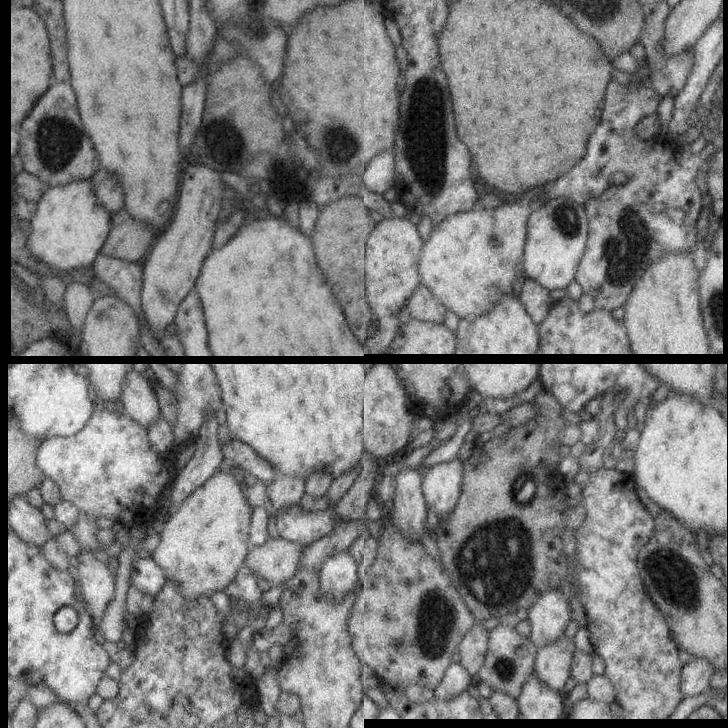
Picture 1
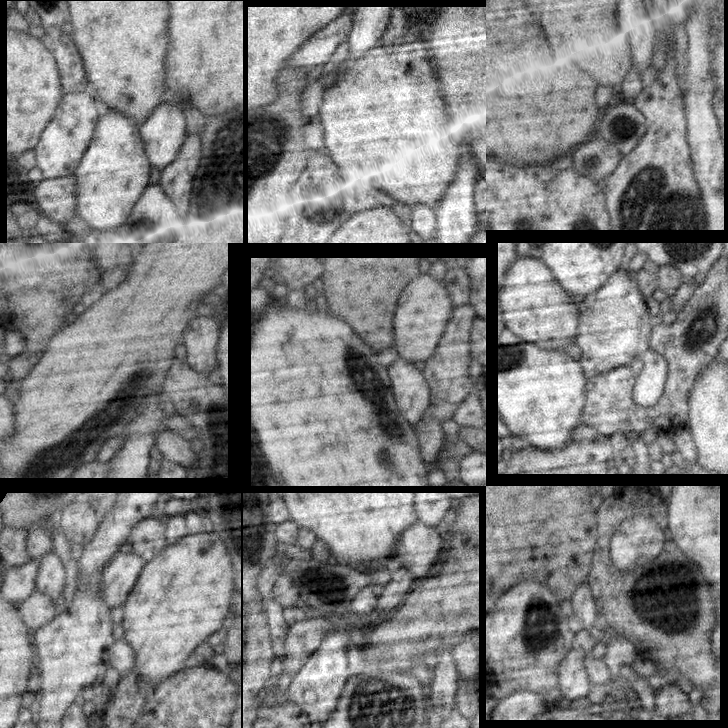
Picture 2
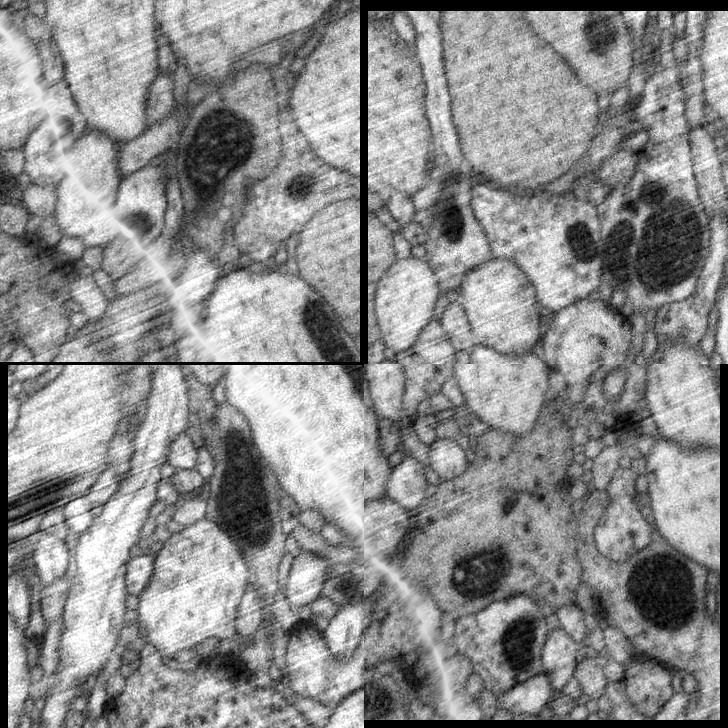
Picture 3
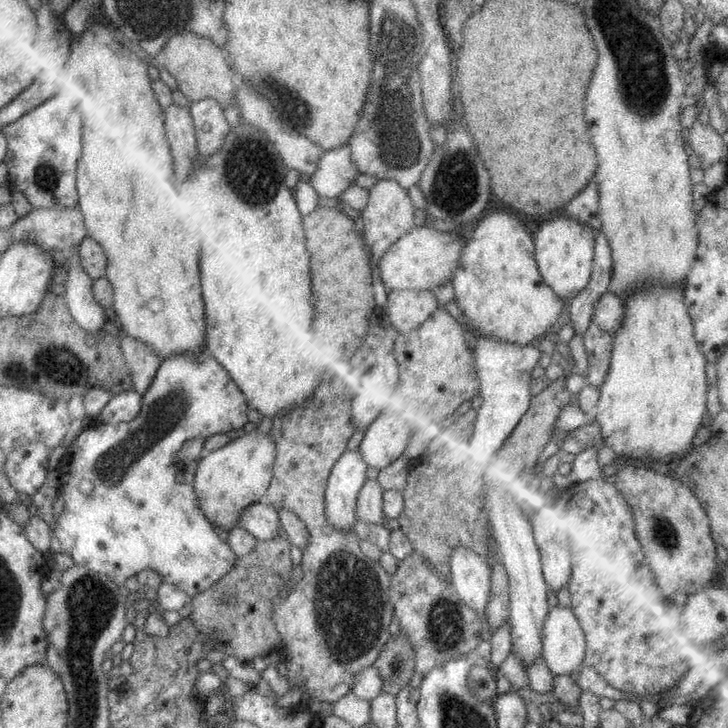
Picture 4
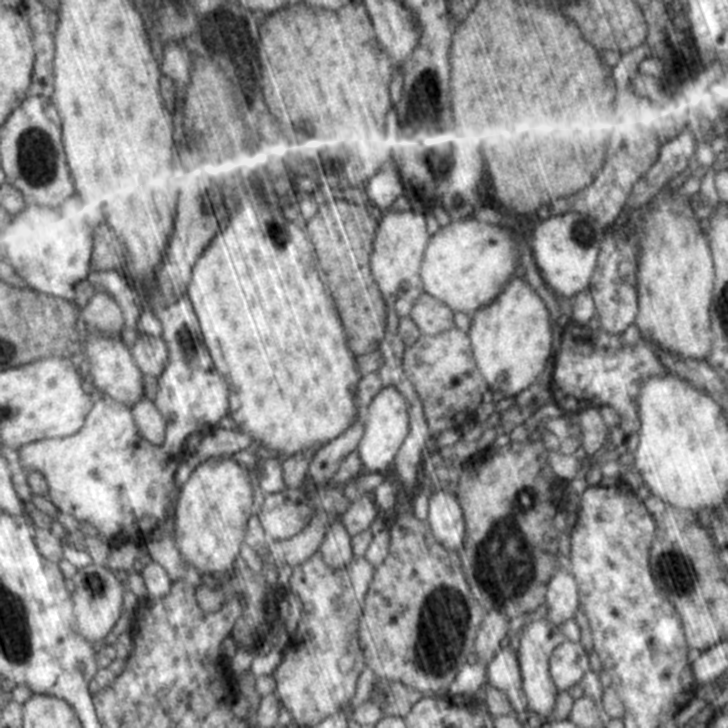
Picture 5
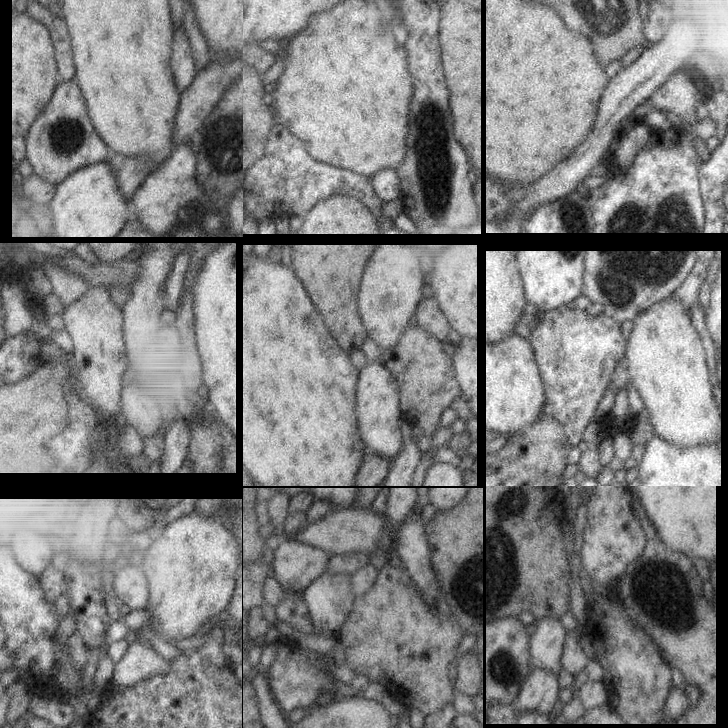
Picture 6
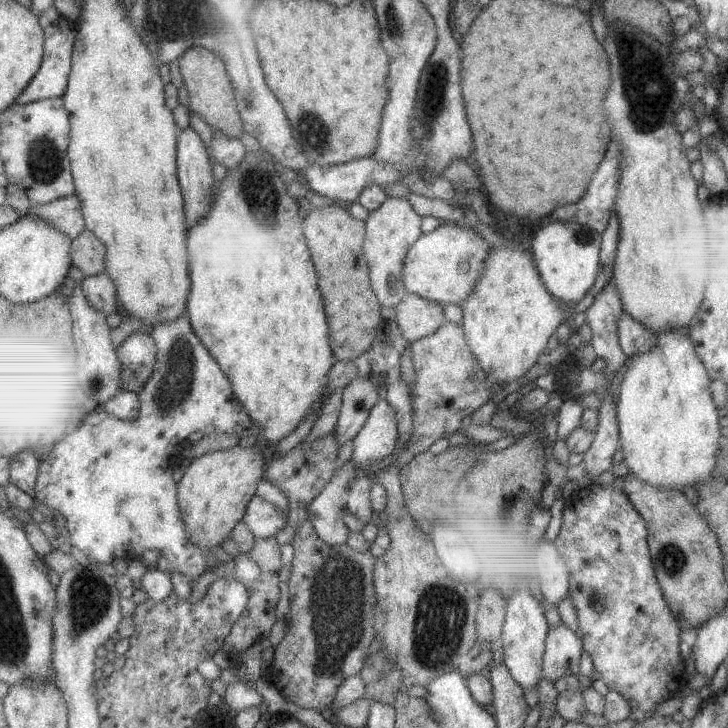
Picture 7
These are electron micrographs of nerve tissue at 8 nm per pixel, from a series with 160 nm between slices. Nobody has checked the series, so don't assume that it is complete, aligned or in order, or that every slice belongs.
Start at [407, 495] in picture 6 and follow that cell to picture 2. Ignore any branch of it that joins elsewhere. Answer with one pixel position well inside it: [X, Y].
[431, 501]

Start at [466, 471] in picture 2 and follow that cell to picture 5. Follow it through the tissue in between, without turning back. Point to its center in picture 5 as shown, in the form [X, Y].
[445, 519]

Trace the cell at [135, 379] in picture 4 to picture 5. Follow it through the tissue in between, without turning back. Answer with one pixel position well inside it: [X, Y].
[149, 353]

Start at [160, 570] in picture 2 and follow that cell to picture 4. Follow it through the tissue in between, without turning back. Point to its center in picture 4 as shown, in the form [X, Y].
[237, 476]

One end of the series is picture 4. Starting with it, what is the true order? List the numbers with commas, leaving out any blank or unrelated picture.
4, 7, 5, 1, 6, 3, 2

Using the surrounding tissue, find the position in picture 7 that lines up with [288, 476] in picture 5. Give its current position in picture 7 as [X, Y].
[282, 477]

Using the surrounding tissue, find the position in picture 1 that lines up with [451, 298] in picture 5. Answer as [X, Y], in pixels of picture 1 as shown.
[439, 289]

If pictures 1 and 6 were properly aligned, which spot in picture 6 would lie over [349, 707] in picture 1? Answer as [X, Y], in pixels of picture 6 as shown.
[339, 709]

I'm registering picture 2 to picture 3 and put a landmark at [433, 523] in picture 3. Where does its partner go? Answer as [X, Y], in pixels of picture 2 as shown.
[443, 542]

